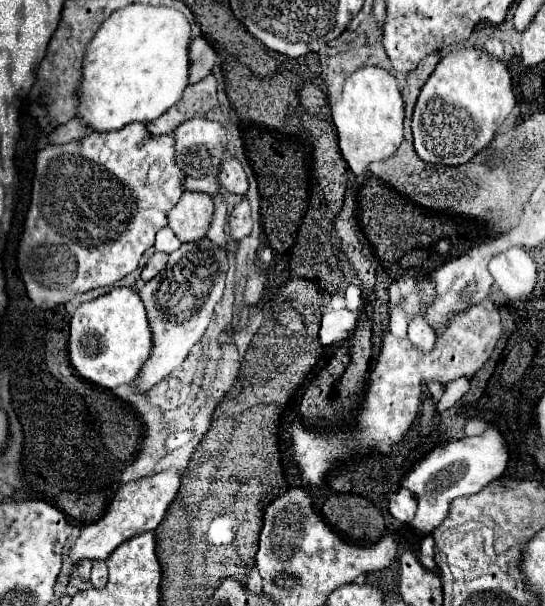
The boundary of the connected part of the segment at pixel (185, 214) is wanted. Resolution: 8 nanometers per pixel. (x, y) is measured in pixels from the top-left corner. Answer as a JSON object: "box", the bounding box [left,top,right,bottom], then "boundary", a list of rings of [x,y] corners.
{"box":[169,191,215,243],"boundary":[[[185,191],[181,201],[169,211],[169,227],[183,243],[199,241],[207,235],[215,213],[213,197],[199,191]]]}

